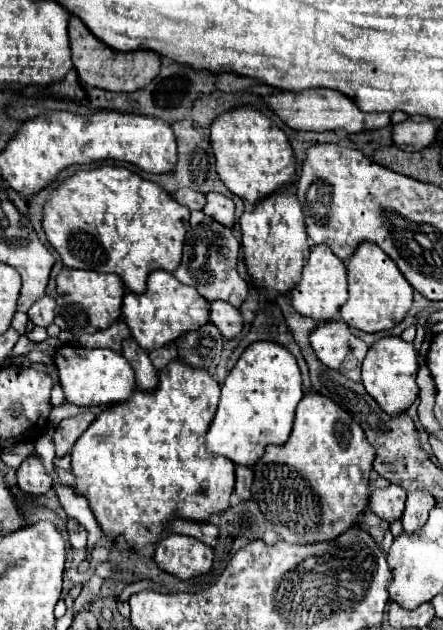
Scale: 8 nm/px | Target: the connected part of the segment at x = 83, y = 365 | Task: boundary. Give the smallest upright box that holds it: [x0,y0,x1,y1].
[53,346,135,406]

